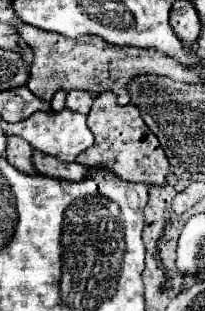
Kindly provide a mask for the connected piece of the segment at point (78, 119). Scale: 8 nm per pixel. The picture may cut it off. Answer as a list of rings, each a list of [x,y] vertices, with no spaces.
[[[64,108],[58,114],[56,112],[50,112],[50,114],[36,112],[28,120],[16,122],[16,124],[18,124],[18,136],[24,138],[30,146],[34,146],[36,150],[44,150],[44,154],[54,156],[64,162],[74,162],[80,152],[88,150],[94,144],[94,134],[86,126],[86,116],[78,112],[70,112],[68,108]]]

